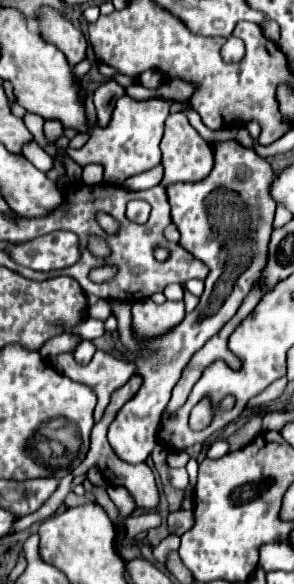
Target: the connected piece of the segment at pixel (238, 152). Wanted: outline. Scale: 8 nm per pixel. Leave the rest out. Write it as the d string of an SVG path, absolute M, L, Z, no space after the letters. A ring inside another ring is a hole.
M218 141L214 143L214 167L204 181L196 183L172 183L166 187L166 195L172 207L172 221L180 231L180 243L186 251L190 251L196 259L204 261L208 265L210 273L206 277L206 287L200 297L198 307L184 317L184 321L166 333L164 337L152 341L152 343L136 343L132 337L132 327L130 327L130 303L120 303L112 301L112 313L118 319L118 333L122 343L136 355L136 365L138 373L142 375L144 383L140 391L136 393L134 399L130 399L116 415L108 429L108 441L116 455L128 463L142 463L146 457L152 453L156 445L156 431L160 425L162 411L166 403L170 401L172 387L178 383L184 367L192 359L204 343L214 337L240 309L242 301L246 299L248 291L254 289L260 283L262 271L266 267L268 255L258 255L260 249L260 239L266 239L266 223L274 221L274 209L276 205L272 201L266 203L266 199L272 199L270 187L272 179L276 177L272 165L252 149L246 149L238 141ZM226 187L228 191L236 191L244 205L246 211L240 217L242 229L236 229L230 225L230 231L218 231L214 227L214 215L208 215L208 197L214 189ZM250 265L252 265L252 277L250 277Z

